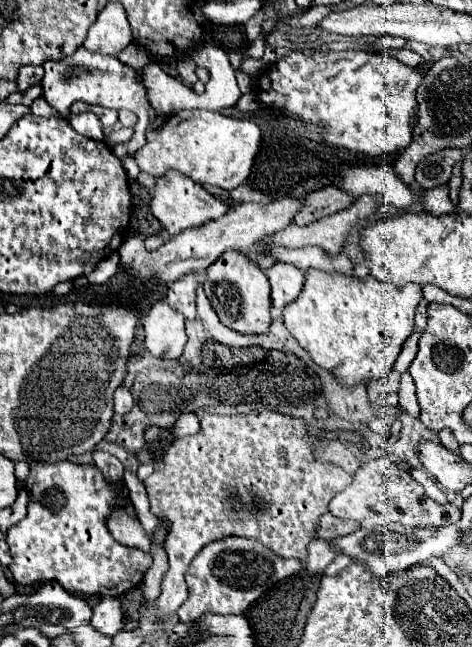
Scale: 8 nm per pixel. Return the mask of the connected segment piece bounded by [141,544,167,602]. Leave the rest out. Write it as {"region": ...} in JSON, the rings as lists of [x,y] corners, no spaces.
{"region":[[[153,544],[153,566],[147,570],[147,576],[143,578],[143,584],[141,584],[145,602],[155,600],[155,596],[159,594],[159,584],[161,584],[165,572],[167,572],[167,554],[163,548]]]}

